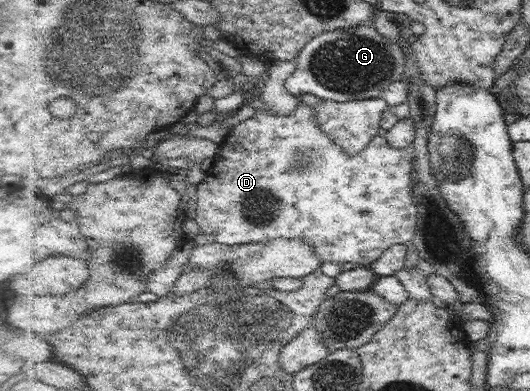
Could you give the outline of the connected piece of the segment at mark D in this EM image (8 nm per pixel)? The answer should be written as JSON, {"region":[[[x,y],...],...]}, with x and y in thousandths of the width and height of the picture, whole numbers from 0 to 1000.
{"region":[[[575,261],[549,294],[523,294],[513,279],[498,271],[485,281],[481,294],[468,307],[447,317],[425,353],[415,394],[406,404],[404,419],[392,437],[392,453],[374,476],[374,532],[370,565],[379,591],[408,606],[408,616],[426,627],[460,627],[462,621],[504,621],[515,611],[542,606],[545,611],[581,611],[591,629],[598,629],[598,650],[609,670],[649,673],[685,680],[702,680],[711,662],[726,655],[734,634],[751,624],[779,621],[792,570],[792,535],[785,522],[781,478],[785,476],[785,371],[779,366],[766,379],[747,379],[730,348],[711,348],[698,373],[677,396],[664,396],[642,363],[625,350],[604,320],[596,302],[596,276]]]}

